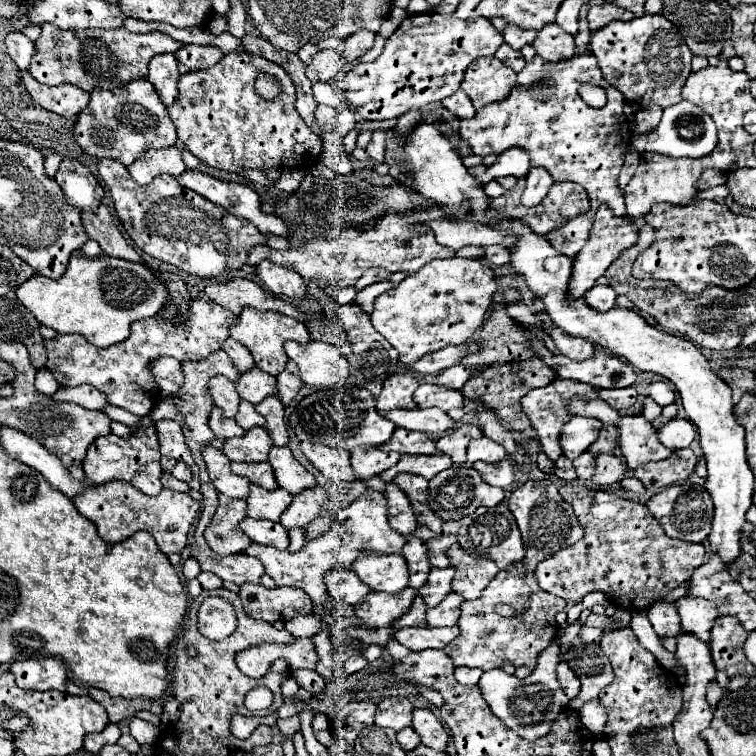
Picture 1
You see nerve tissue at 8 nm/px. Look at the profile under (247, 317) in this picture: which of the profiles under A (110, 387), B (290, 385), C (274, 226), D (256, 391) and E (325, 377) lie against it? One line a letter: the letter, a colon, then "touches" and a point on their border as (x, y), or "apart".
A: touches (232, 326)
B: touches (283, 368)
C: apart
D: touches (264, 372)
E: touches (295, 342)

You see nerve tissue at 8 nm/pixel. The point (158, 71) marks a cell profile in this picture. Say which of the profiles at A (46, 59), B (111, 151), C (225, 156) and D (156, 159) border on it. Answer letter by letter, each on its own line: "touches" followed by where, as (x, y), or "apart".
A: touches (158, 54)
B: touches (156, 92)
C: touches (177, 91)
D: apart

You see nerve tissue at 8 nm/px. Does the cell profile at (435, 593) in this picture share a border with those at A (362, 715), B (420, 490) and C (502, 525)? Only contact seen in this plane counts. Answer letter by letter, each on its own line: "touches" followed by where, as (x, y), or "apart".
A: apart
B: apart
C: apart

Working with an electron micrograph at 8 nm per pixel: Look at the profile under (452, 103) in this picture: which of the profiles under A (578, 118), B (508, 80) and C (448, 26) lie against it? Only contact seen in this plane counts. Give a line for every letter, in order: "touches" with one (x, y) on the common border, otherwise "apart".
A: touches (469, 118)
B: touches (469, 98)
C: touches (451, 94)

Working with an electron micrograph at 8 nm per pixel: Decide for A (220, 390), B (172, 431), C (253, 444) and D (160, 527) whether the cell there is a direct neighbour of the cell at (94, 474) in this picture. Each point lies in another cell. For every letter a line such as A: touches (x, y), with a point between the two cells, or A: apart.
A: apart
B: touches (157, 439)
C: apart
D: touches (130, 483)

